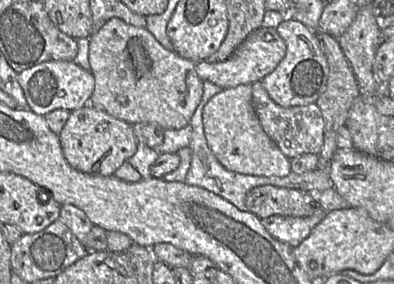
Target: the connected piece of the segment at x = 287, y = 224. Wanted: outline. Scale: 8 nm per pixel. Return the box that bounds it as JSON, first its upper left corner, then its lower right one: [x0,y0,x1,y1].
[261,208,327,248]

